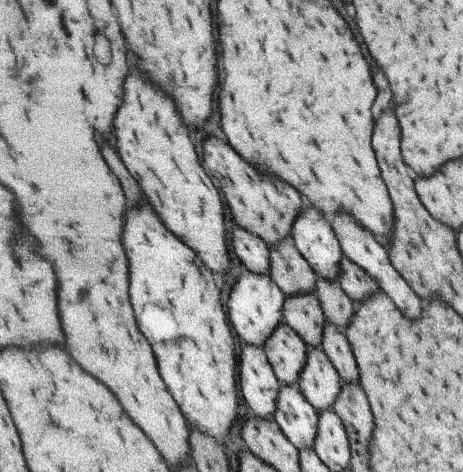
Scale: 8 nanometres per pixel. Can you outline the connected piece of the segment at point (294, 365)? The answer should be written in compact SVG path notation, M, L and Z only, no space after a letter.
M285 322L263 344L268 362L281 385L298 382L307 359L307 344Z

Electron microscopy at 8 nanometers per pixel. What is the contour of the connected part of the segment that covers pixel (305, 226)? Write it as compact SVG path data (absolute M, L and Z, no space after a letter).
M304 204L290 236L296 250L310 263L316 276L338 281L343 252L326 216Z

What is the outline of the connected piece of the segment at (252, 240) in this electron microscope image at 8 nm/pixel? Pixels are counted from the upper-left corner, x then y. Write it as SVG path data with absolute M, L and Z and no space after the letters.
M235 222L234 235L232 236L232 246L238 258L244 263L247 270L257 274L269 274L271 272L271 261L268 255L267 244L255 234L244 230Z

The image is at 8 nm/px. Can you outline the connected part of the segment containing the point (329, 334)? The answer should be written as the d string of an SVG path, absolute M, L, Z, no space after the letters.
M327 320L320 347L338 371L342 383L360 383L357 362L349 340L336 328L335 324L327 322Z

